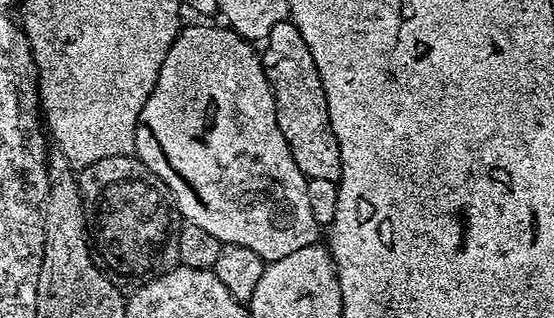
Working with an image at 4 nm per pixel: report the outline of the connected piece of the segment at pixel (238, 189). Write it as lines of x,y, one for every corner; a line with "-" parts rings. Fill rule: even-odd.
219,24
220,26
188,26
185,25
180,33
176,35
172,41
170,52
166,52
166,60
162,60
162,68
158,72
158,80
154,84
154,88
150,92
150,96
146,100
146,104
140,113
140,119
136,122
136,152
135,157
146,164
146,168
154,176
158,176
161,182
166,184
168,191
172,193
172,201
178,211
179,217
184,222
193,222
198,224
198,228
203,228
205,232
210,232
210,236
214,236
220,243
225,246
241,246
242,248
250,248
250,252
258,252
258,256
262,256
262,260
267,264
274,260
282,260
282,256
290,256
290,252
298,252
298,248
306,248
313,245
317,241
316,238
322,234
321,227
316,225
314,220
314,212
310,212
310,203
306,197
306,184
308,179
298,168
298,164
294,164
294,156
290,152
290,144
286,144
286,136
282,136
282,128
278,128
278,120
276,119
276,101
272,95
270,84
266,80
266,72
264,71
264,63
261,55
258,53
257,47
253,43
248,42
242,36
238,36
233,30
229,30
227,25

